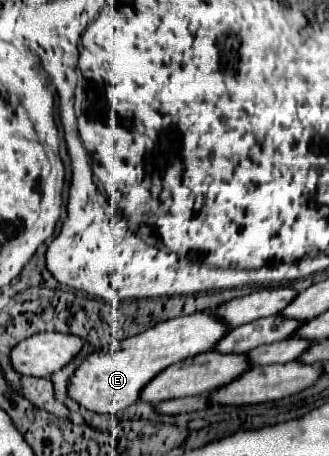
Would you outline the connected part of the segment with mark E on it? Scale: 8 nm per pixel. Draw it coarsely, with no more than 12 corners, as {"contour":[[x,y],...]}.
{"contour":[[175,317],[91,353],[71,379],[85,409],[117,413],[229,325]]}

